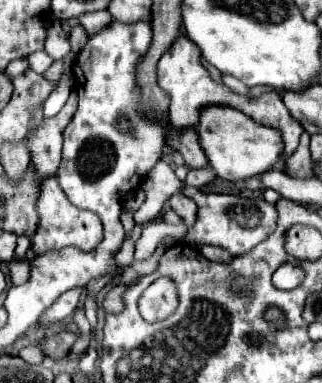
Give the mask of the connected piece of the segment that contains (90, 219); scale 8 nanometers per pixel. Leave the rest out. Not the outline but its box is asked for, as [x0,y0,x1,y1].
[30,176,102,256]

